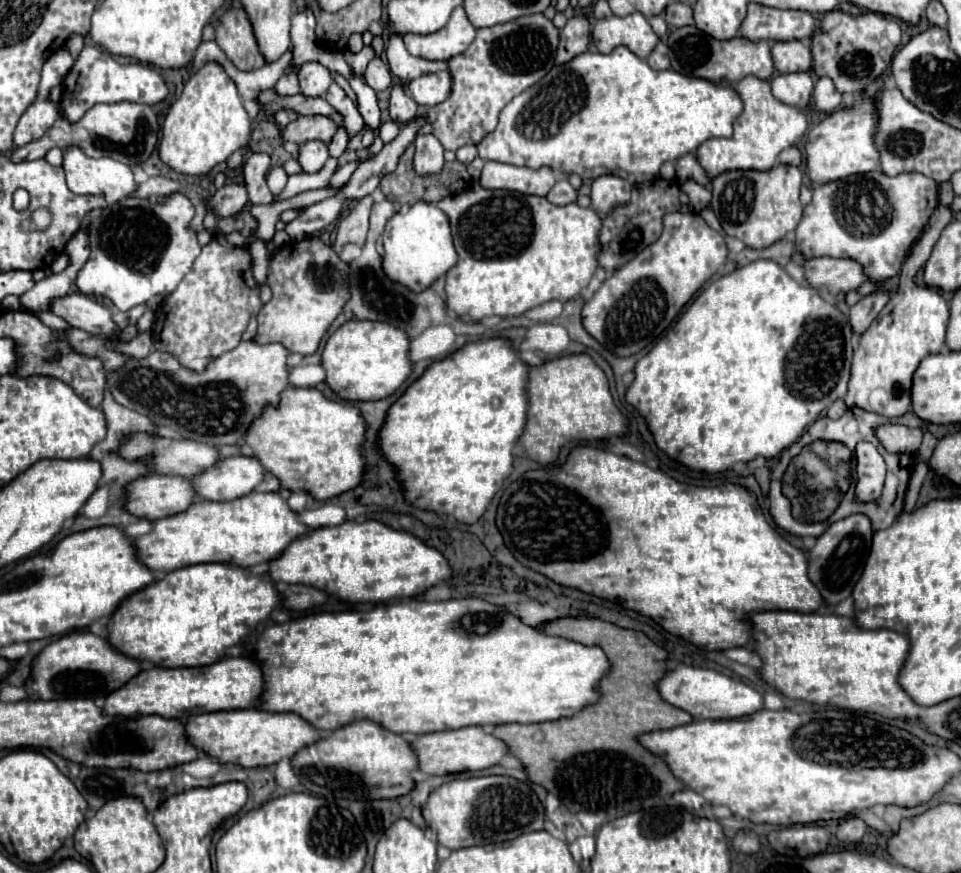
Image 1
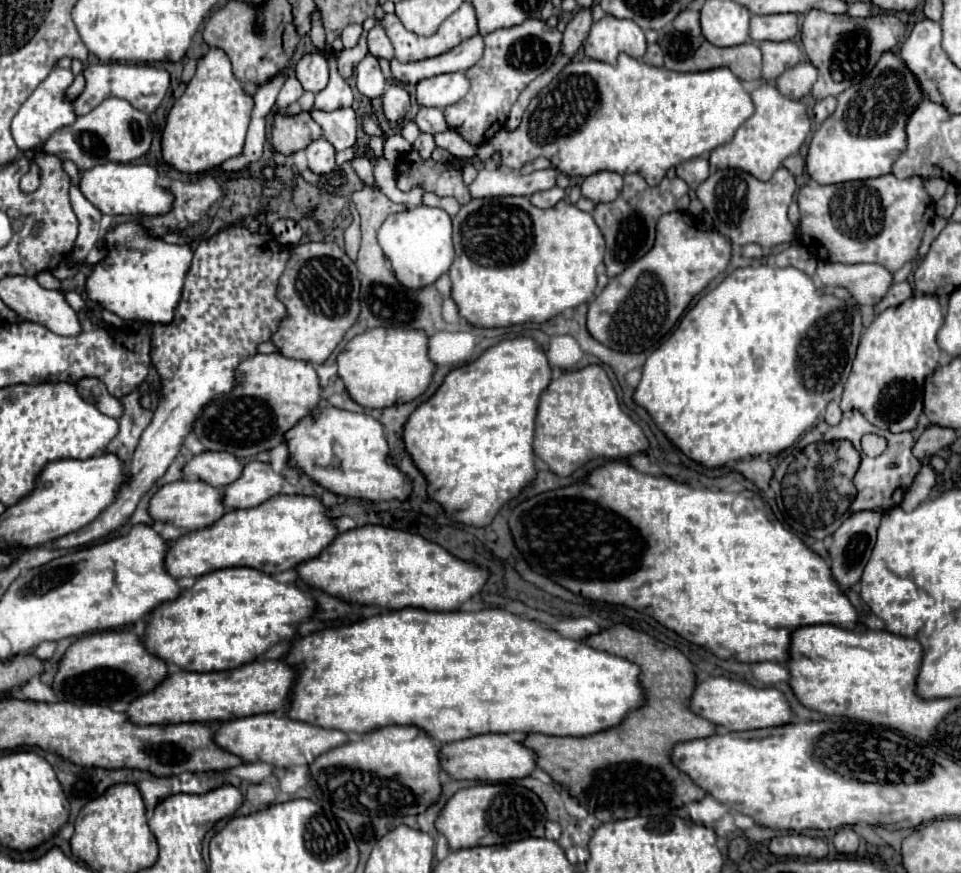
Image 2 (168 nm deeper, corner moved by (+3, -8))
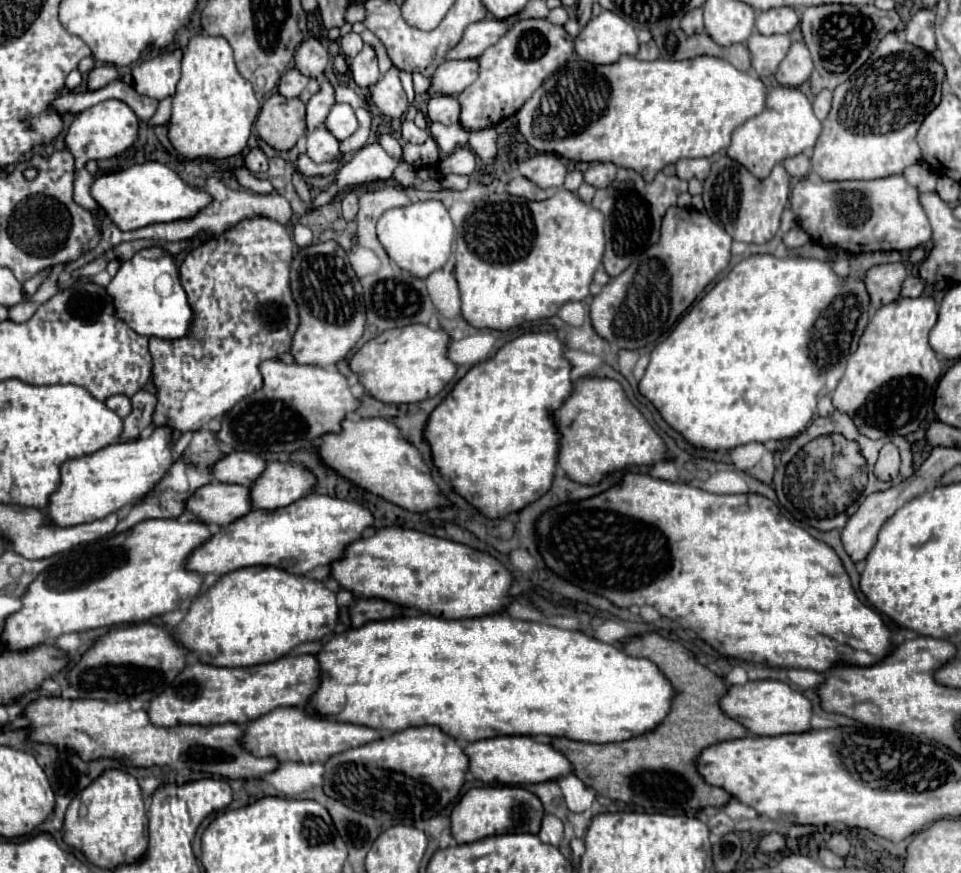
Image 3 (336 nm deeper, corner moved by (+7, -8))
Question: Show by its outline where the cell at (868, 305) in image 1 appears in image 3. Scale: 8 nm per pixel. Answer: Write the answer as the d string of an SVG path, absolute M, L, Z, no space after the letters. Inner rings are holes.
M909 276L903 284L903 290L901 290L901 296L909 296L909 298L915 298L915 296L921 296L925 292L925 282L917 276Z

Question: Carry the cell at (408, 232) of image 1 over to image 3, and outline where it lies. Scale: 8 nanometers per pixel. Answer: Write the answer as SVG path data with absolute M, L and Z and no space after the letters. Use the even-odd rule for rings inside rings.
M423 200L403 208L387 210L377 222L379 242L387 250L389 258L409 274L419 278L427 278L431 272L441 270L441 266L445 266L451 256L453 232L453 220L443 202L439 200Z

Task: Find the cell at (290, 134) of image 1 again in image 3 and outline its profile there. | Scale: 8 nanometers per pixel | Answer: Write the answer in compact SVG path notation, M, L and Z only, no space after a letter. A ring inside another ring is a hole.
M281 94L269 96L255 120L255 130L275 150L291 150L299 136L307 132L305 104L299 98L285 98Z

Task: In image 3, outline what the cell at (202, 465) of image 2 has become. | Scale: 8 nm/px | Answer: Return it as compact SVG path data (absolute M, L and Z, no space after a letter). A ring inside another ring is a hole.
M231 452L223 460L219 460L213 468L213 476L219 482L227 484L243 484L253 486L253 482L267 468L267 460L251 452Z

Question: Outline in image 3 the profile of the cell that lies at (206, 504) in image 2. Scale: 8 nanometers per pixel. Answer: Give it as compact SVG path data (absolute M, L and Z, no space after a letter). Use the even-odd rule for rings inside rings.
M211 482L187 500L187 510L199 514L205 524L227 526L253 510L251 488L241 484Z

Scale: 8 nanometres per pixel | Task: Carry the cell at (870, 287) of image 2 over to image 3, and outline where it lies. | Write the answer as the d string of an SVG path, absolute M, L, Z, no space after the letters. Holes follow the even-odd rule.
M903 262L873 266L865 276L865 284L867 284L867 292L871 296L871 304L875 308L881 308L881 306L897 300L901 286L903 286L903 280L907 276L909 276L909 270Z

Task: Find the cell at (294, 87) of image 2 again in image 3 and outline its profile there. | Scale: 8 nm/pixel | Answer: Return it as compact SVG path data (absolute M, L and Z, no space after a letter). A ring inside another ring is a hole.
M291 68L281 76L281 82L279 82L277 90L285 98L295 98L295 96L301 94L301 90L307 86L307 82L309 82L309 78L305 78L297 68Z

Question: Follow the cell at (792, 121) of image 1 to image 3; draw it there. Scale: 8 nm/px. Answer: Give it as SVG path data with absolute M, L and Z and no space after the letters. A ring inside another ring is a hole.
M775 86L767 94L765 110L759 116L747 120L745 126L733 132L727 154L729 158L741 162L753 176L767 178L773 166L783 162L785 158L797 156L803 152L811 152L819 134L821 134L821 122L813 114L809 98L799 88Z

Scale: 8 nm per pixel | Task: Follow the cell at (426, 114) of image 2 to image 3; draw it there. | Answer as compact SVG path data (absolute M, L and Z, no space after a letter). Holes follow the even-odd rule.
M435 94L431 96L429 106L427 106L427 118L431 122L457 124L459 112L461 112L461 104L457 102L457 96L453 94Z

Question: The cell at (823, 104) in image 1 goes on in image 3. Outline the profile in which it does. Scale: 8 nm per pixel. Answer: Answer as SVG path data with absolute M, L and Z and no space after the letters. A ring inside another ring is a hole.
M821 90L815 100L813 100L813 110L815 110L815 116L819 120L825 120L829 110L831 110L831 98L833 98L833 92L831 90Z

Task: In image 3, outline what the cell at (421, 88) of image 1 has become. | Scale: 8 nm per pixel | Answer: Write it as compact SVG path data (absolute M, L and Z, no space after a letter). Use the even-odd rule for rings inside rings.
M479 58L471 60L445 60L435 76L431 94L461 94L479 74Z

